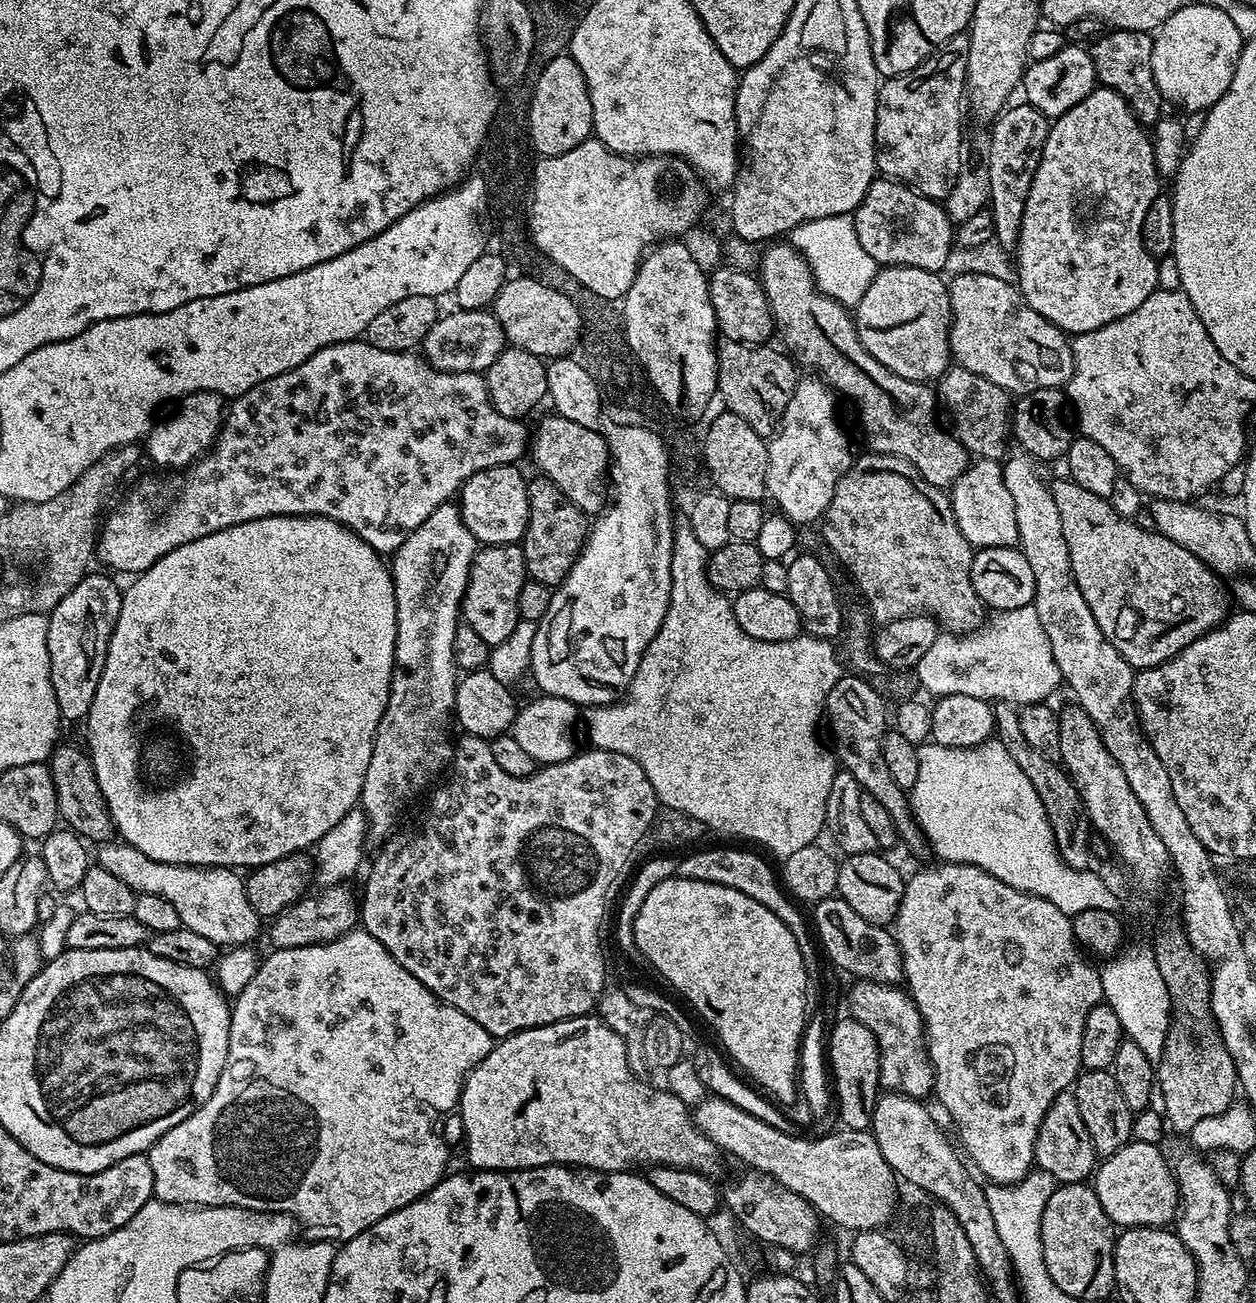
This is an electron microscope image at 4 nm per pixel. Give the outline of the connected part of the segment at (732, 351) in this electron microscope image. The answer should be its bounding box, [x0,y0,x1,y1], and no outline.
[716,340,798,438]

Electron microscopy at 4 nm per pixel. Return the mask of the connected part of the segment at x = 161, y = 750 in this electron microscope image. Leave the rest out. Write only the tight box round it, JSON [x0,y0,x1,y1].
[86,516,396,870]

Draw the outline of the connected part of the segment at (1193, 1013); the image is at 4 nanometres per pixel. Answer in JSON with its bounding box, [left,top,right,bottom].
[1154,955,1238,1134]

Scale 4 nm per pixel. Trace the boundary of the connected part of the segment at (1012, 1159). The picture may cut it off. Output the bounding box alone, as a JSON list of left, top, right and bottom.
[894,862,1104,1185]

